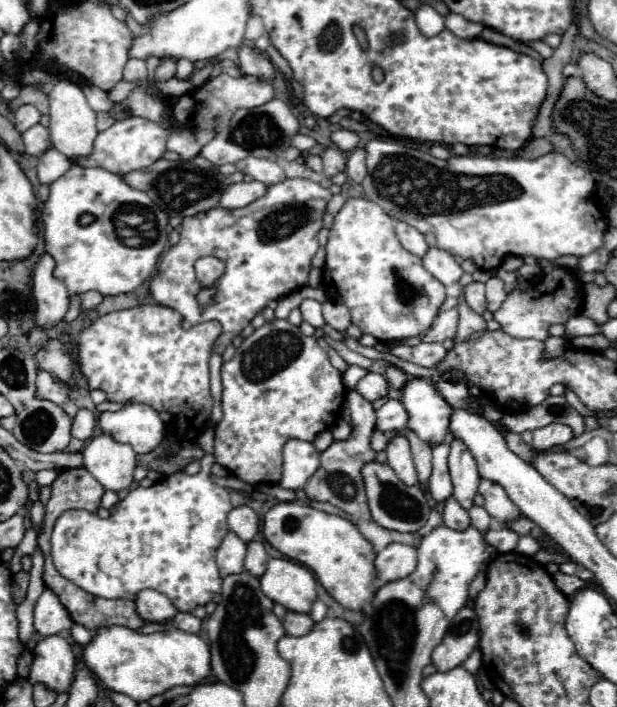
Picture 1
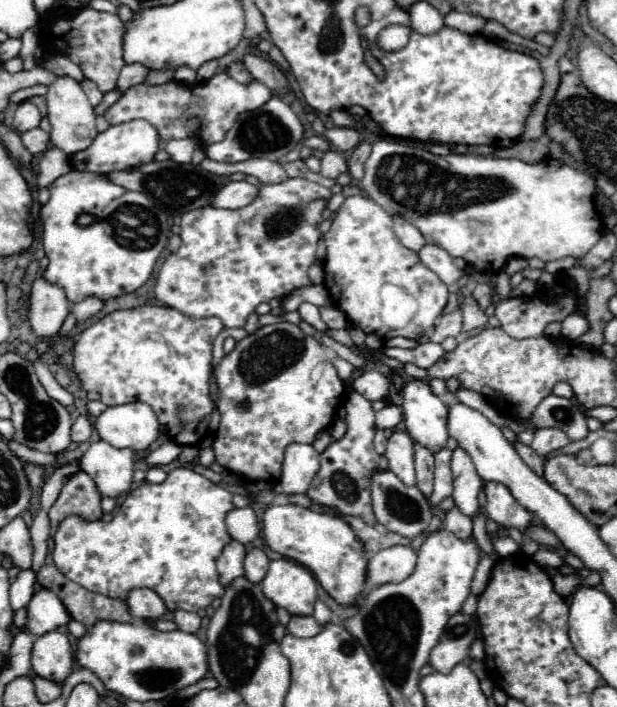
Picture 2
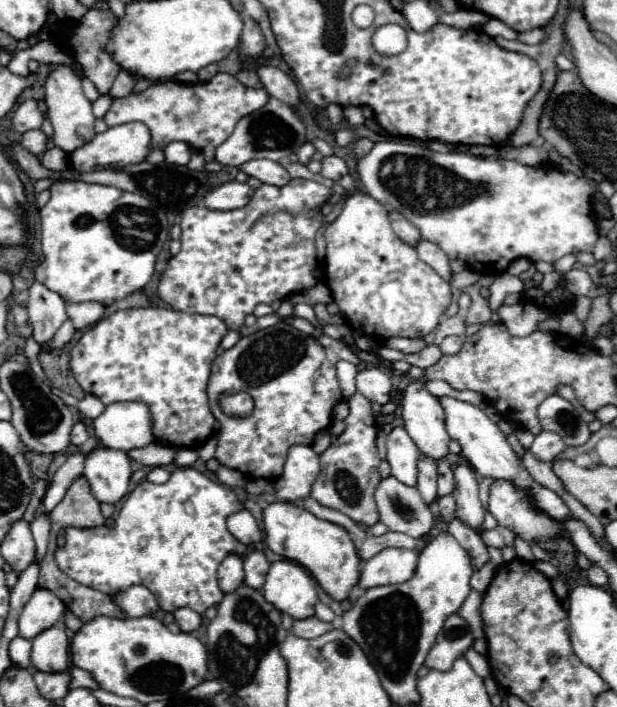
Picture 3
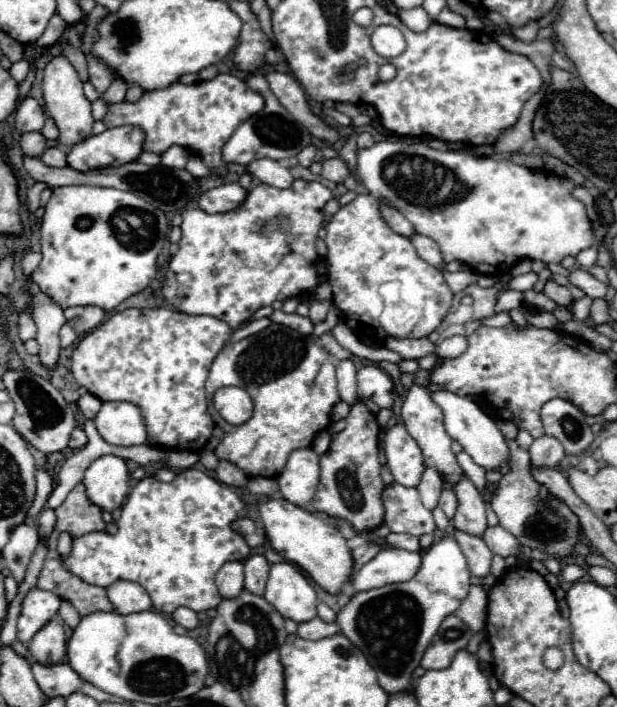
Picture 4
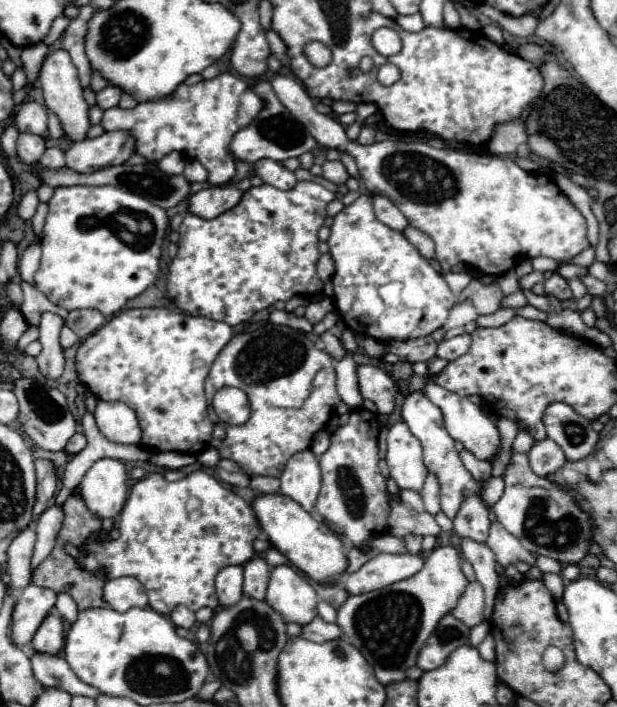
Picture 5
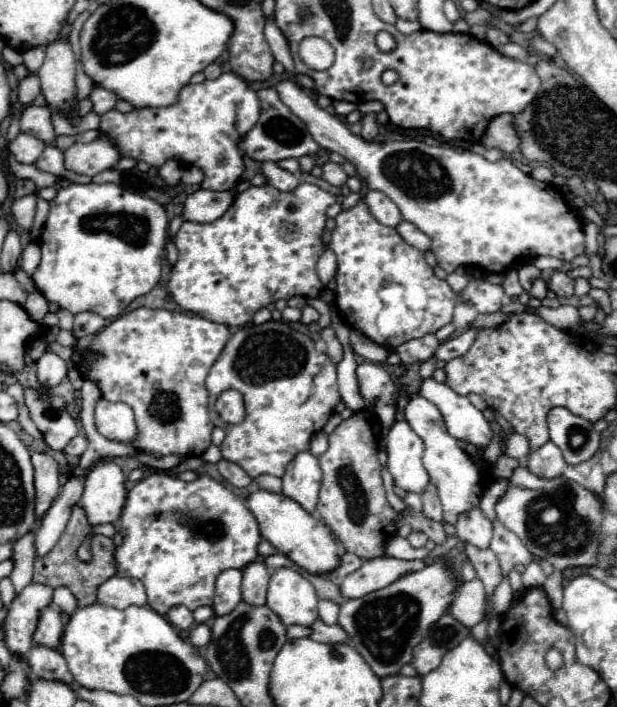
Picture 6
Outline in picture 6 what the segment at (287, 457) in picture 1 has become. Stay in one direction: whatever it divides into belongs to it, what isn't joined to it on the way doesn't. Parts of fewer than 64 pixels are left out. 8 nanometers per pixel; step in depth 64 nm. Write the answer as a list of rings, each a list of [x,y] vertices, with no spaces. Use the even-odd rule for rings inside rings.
[[[300,452],[288,464],[282,476],[282,494],[296,500],[306,512],[314,512],[318,504],[322,472],[318,458],[310,452]]]

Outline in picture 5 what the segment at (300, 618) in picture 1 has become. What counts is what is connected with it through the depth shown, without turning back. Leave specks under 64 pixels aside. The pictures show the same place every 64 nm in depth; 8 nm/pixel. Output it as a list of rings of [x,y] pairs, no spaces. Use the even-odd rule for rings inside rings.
[[[316,616],[310,624],[302,626],[302,638],[312,640],[312,642],[326,642],[326,640],[342,638],[342,632],[338,624],[328,624]]]

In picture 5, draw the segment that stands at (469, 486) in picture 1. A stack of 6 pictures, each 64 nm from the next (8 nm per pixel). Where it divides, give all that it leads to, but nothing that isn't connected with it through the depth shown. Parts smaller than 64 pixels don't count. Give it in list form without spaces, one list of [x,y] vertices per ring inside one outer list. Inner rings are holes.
[[[478,494],[466,496],[456,518],[454,518],[454,532],[460,538],[472,538],[476,542],[486,542],[488,538],[488,510]]]

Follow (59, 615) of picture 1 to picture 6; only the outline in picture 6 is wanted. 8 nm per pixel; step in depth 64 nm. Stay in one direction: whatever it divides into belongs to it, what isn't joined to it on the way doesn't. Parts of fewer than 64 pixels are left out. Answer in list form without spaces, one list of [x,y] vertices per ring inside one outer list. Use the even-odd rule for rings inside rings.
[[[28,584],[10,604],[8,616],[4,620],[6,630],[6,646],[24,656],[32,648],[32,636],[38,626],[40,612],[52,602],[52,588],[44,584]]]

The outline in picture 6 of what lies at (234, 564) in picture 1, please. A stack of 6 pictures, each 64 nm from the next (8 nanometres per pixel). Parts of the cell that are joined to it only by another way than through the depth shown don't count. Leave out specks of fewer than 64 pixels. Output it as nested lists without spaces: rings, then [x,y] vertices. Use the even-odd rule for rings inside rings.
[[[230,568],[224,570],[216,580],[216,594],[214,594],[214,612],[216,616],[232,612],[236,604],[242,600],[240,596],[240,582],[242,582],[242,570]]]

